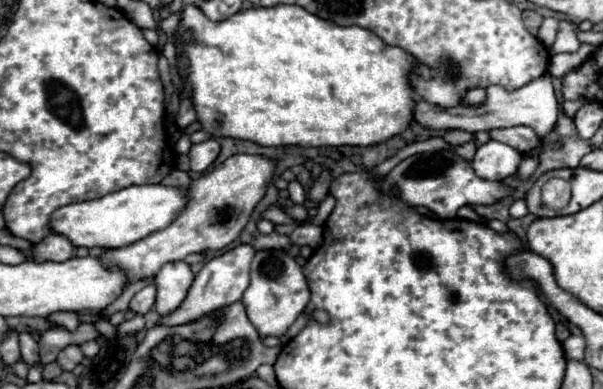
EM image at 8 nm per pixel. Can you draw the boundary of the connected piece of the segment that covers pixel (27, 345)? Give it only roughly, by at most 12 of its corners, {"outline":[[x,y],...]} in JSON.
{"outline":[[26,331],[19,333],[21,357],[30,366],[40,362],[38,343]]}

